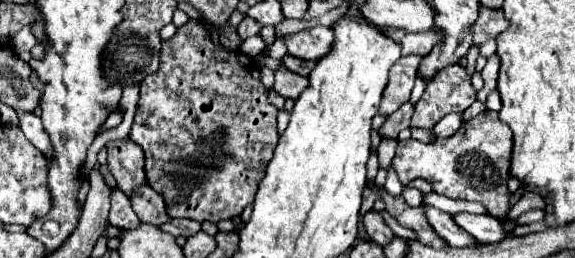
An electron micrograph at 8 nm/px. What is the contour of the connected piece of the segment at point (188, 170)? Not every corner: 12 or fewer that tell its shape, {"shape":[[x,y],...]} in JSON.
{"shape":[[162,41],[130,139],[170,217],[232,219],[278,143],[260,67]]}

